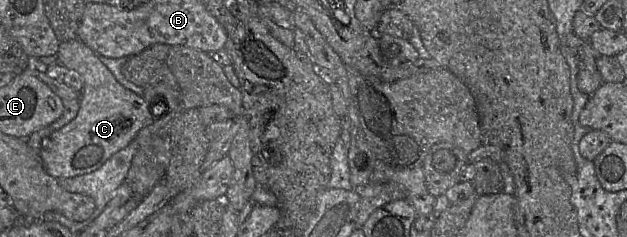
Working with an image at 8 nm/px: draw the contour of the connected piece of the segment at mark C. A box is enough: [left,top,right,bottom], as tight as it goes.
[40,39,169,179]

